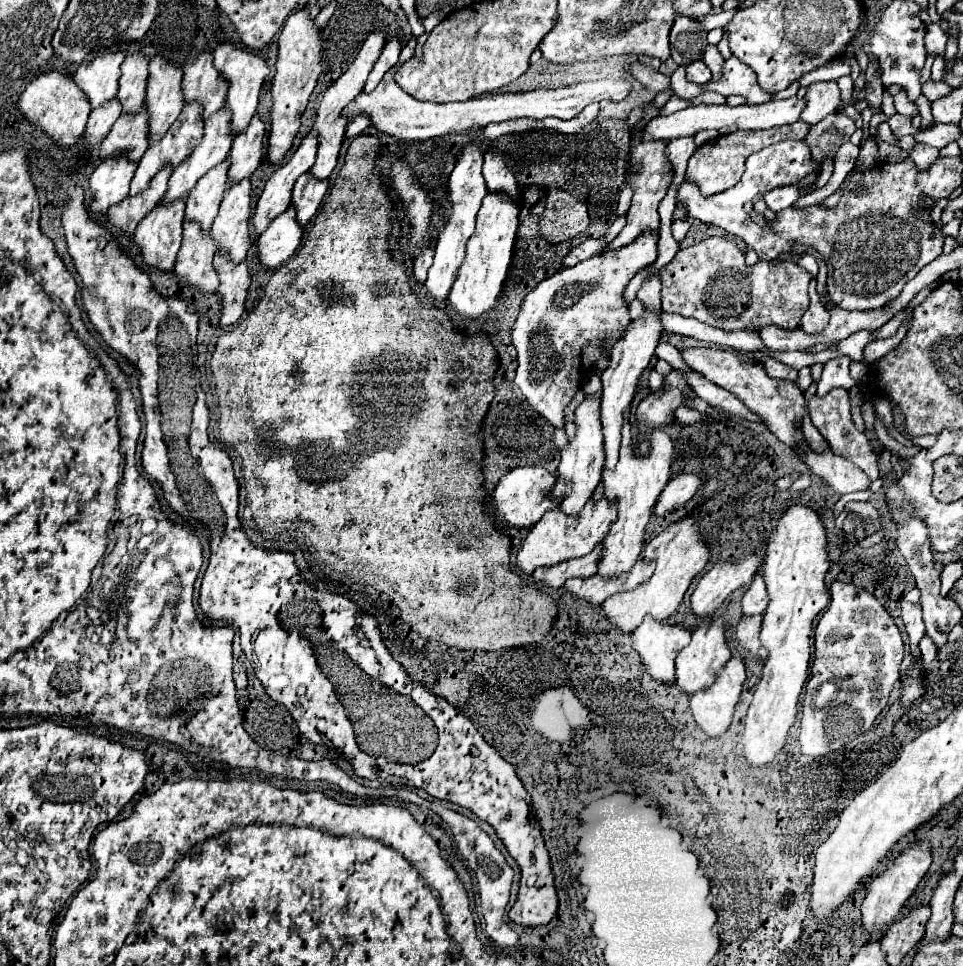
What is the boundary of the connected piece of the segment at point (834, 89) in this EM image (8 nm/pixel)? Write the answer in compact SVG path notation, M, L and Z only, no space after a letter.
M827 81L827 83L811 83L807 87L805 95L805 109L801 113L801 119L809 125L819 123L823 117L831 115L837 111L841 97L839 97L839 87L837 81Z

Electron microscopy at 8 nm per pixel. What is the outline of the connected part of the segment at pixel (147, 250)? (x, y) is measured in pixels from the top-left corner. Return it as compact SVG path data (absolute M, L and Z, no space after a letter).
M177 199L169 205L157 205L137 227L133 243L139 249L143 261L163 273L169 273L175 265L175 255L183 241L183 215L185 199Z

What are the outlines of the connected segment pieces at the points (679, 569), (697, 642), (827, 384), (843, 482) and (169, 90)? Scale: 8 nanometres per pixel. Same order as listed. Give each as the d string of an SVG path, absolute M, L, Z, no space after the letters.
M687 517L687 519L681 519L673 525L669 525L663 533L653 537L643 549L643 561L645 563L655 561L655 571L653 571L651 579L633 591L617 593L617 595L609 597L601 605L607 621L625 635L633 633L633 629L637 629L641 625L645 615L655 617L655 621L665 621L679 607L689 583L705 567L707 559L709 559L709 549L703 547L695 517Z
M721 621L701 623L693 631L691 643L677 655L677 681L675 681L675 685L687 695L703 691L703 689L707 689L715 683L715 677L719 675L719 669L723 669L723 665L727 665L729 659L731 659L731 651L727 649L727 643L725 643L723 623Z
M848 356L832 359L823 365L820 381L817 384L816 394L819 397L826 395L831 389L843 387L849 390L857 383L849 373L852 360Z
M807 445L805 465L811 469L813 475L821 477L839 495L863 491L863 489L869 489L871 485L871 481L867 479L867 475L863 475L861 469L857 469L853 463L849 463L843 457L835 457L831 449L827 449L825 453L815 453Z
M153 57L149 63L149 79L145 93L145 109L149 115L147 143L155 145L163 133L173 125L183 109L181 95L183 71L167 63L163 57Z

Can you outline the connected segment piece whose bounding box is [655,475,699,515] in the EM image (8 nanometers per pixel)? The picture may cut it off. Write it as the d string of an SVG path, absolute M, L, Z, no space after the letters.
M679 475L679 477L669 479L669 483L665 485L665 489L655 505L655 515L663 515L667 509L689 501L697 489L699 489L697 475Z

